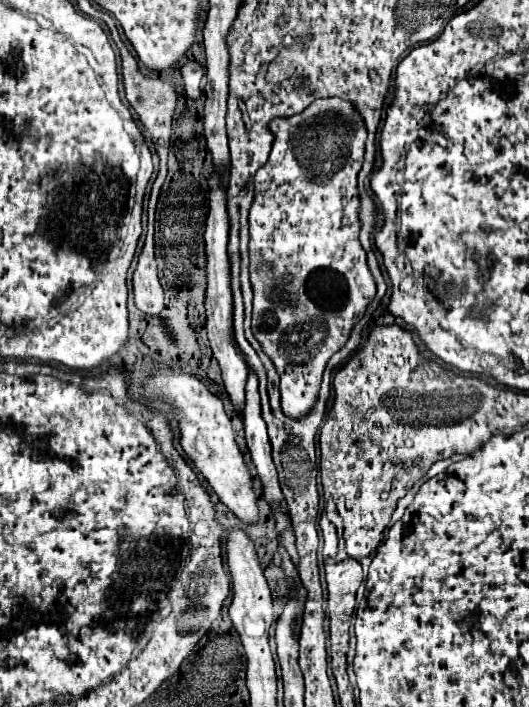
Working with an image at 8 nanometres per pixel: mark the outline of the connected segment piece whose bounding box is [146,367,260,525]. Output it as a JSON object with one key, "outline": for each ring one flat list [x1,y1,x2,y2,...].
{"outline":[[164,367,162,371,148,377,146,395,162,395,172,401,172,405,178,413,182,449,188,453,188,457,194,461,194,465,206,477,212,491,244,525,260,523,256,495,252,489,252,475,248,471,248,465,244,463,244,455,240,453,240,449,234,441,230,417,226,415,220,397,210,393,194,375,186,375,178,369,170,369,170,367]]}

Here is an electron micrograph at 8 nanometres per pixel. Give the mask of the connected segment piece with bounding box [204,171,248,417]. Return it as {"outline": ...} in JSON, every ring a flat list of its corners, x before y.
{"outline":[[218,171,212,173,212,189,210,189,210,211,206,217,206,229,204,229,204,241,206,241,206,331,210,339,210,347,214,351,216,361,222,369,222,379,226,393,234,405,234,411,238,417,242,417,240,409,244,409,244,385,248,381,248,367,244,365,244,359,240,357,238,345,234,341,234,329,232,329,232,293,230,293,230,265,228,265,228,213,226,213,226,191,220,189,220,177,216,177]]}

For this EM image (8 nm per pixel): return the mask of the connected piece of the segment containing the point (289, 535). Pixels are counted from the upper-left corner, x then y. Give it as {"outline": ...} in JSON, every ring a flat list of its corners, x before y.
{"outline":[[292,527,284,529,284,533,280,533,280,537,282,537,282,543,284,543,284,549,288,551,288,555,290,555,292,563,294,563,294,567,296,567,300,557,298,557,298,553,296,553,296,545,294,545,294,533,292,533]]}

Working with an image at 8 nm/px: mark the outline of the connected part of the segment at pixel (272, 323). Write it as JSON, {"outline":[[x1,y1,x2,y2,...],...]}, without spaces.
{"outline":[[326,97,326,99,316,99,310,107,306,107,302,113,292,115,292,117,274,117,270,121,270,131,274,135,274,143,272,143,272,151,268,157,268,163,262,165,254,177,254,201,250,207,250,283,252,283,252,291,254,291,254,313,252,313,252,333,256,337,256,341,260,343,260,347,264,347,264,353,272,359,278,375,280,375,280,405,282,405,282,413,290,419,300,419,304,417,312,405,316,405,316,397,320,391,320,381,322,381,322,373,324,367,328,363,328,359,340,351,348,337,352,327,364,317,366,307,370,305,370,301,376,295,376,283,374,277,368,269,366,263,366,253,360,245,360,195,358,195,358,171,362,169,364,163,364,143,366,143,366,125,364,119,360,117,360,111,356,109,356,105,352,101,340,99,340,97]]}

